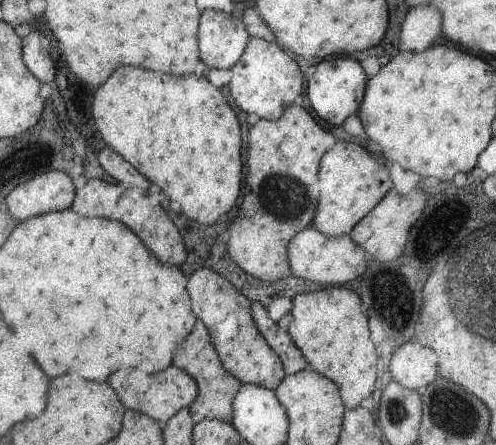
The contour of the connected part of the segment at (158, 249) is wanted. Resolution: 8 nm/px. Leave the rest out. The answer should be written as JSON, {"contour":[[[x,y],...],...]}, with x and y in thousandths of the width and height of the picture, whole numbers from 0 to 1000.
{"contour":[[[175,402],[165,425],[155,429],[155,443],[145,470],[165,488],[210,490],[248,501],[264,515],[298,564],[304,564],[319,587],[335,596],[361,596],[377,580],[377,566],[361,530],[357,510],[337,485],[337,474],[323,461],[304,461],[296,447],[296,431],[272,420],[244,416],[244,411],[212,411],[200,402]]]}

